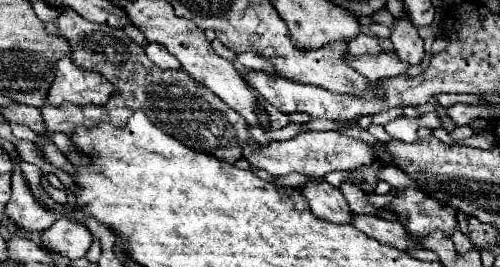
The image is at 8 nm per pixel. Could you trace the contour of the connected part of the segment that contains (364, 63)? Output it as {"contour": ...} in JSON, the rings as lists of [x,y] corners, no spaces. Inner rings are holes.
{"contour":[[[380,51],[376,55],[362,55],[362,57],[352,57],[352,55],[346,57],[350,61],[350,67],[354,67],[368,81],[406,75],[410,69],[410,65],[404,65],[404,61],[400,61],[400,57],[396,57],[396,53],[392,51]]]}

